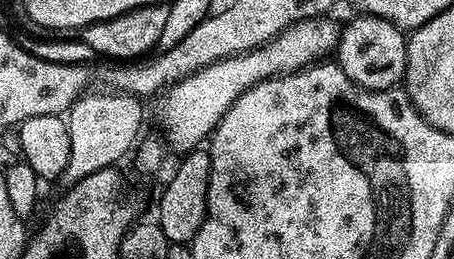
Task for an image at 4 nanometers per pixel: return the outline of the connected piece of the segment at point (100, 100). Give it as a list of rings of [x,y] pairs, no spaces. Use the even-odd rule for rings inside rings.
[[[120,93],[86,94],[73,104],[67,115],[71,153],[63,176],[66,184],[78,183],[83,177],[104,167],[112,167],[125,154],[134,150],[141,131],[141,107],[138,96]]]

